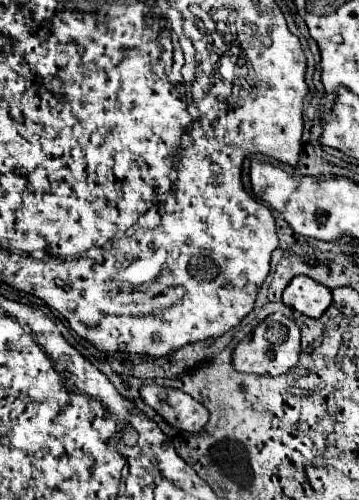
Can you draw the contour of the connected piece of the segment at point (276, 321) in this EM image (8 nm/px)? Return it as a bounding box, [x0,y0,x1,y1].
[233,312,301,376]

